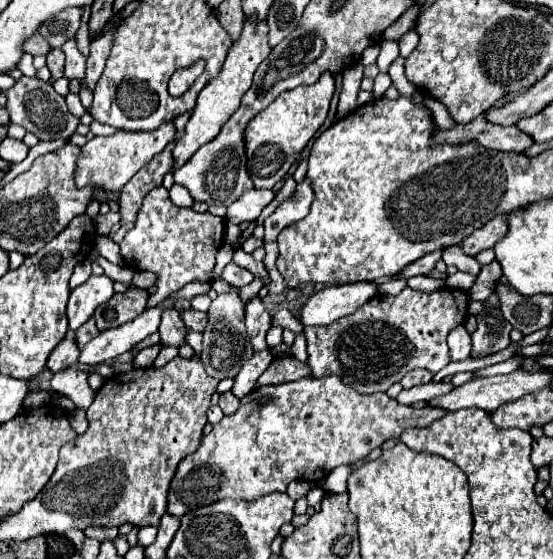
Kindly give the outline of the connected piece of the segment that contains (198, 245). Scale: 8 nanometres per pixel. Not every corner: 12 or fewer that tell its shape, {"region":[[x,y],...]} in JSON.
{"region":[[147,193],[119,243],[153,271],[147,307],[207,281],[225,219]]}

